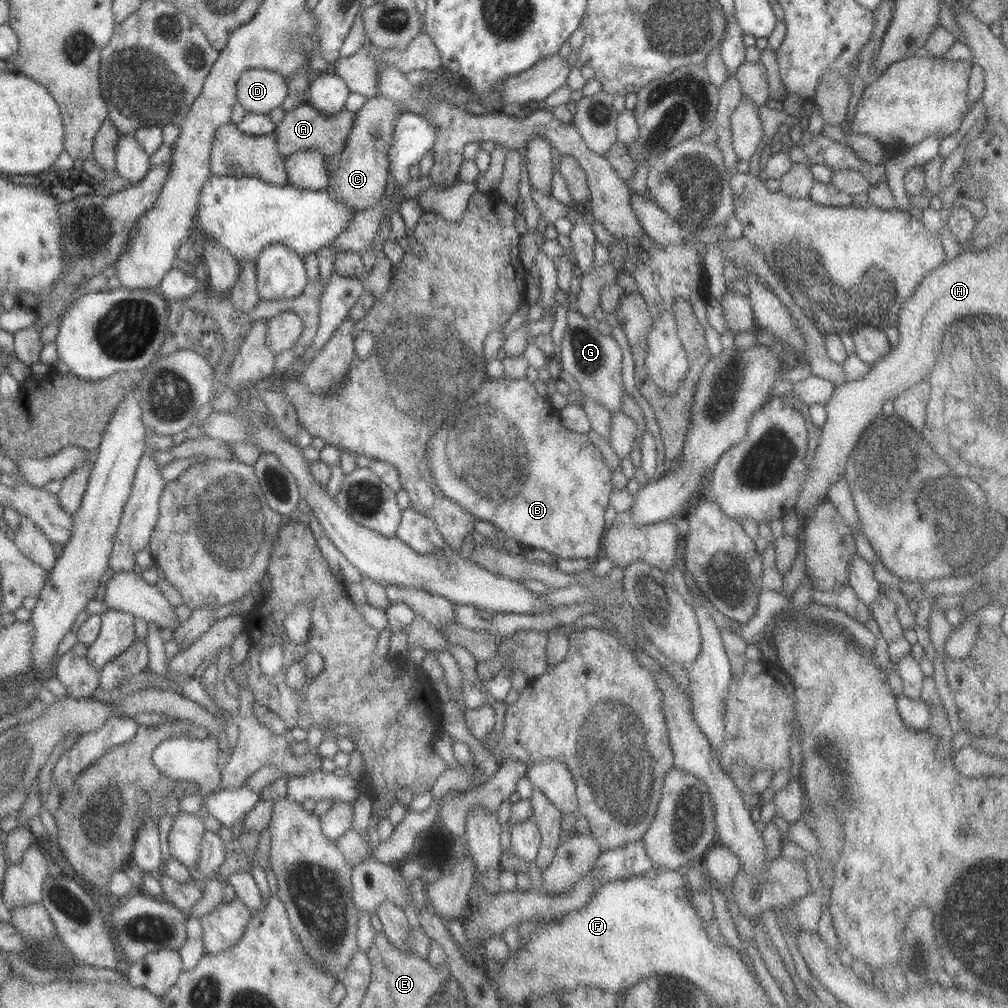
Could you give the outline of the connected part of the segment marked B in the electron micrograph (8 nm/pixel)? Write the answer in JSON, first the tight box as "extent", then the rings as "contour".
{"extent":[425,376,613,561],"contour":[[[487,376],[482,382],[480,390],[475,394],[475,400],[471,400],[471,408],[467,408],[467,412],[459,412],[459,416],[455,416],[455,420],[451,420],[451,424],[447,424],[447,428],[439,428],[439,432],[435,432],[435,434],[432,432],[425,451],[425,460],[427,460],[427,468],[431,472],[433,482],[443,496],[461,507],[465,513],[475,517],[477,521],[485,521],[493,527],[495,526],[501,531],[503,538],[512,538],[521,548],[529,547],[547,552],[561,560],[583,558],[591,561],[591,558],[597,558],[597,554],[601,551],[602,535],[607,528],[604,524],[603,515],[609,504],[609,494],[613,490],[611,472],[587,435],[570,432],[563,428],[557,412],[558,410],[551,401],[537,394],[532,383],[529,383],[525,377],[511,380],[504,376],[504,378],[493,380]]]}

